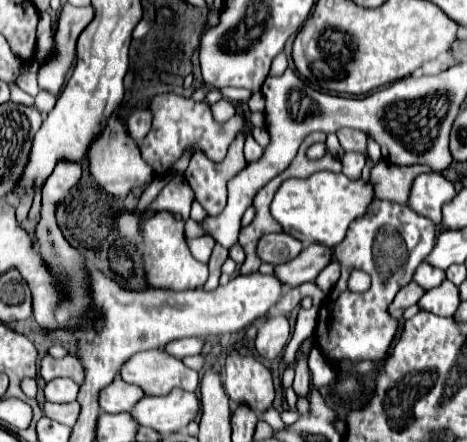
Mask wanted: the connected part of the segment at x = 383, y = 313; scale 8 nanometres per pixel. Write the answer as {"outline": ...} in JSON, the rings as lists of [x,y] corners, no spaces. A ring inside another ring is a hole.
{"outline":[[[373,199],[371,207],[367,207],[367,215],[361,215],[351,223],[343,243],[335,247],[335,257],[341,261],[341,277],[319,311],[327,311],[327,315],[319,321],[319,329],[315,331],[317,345],[333,365],[337,365],[339,359],[385,359],[397,333],[397,321],[387,315],[387,305],[401,287],[411,283],[417,265],[431,253],[435,237],[437,225],[431,219],[417,215],[407,205],[383,199]],[[353,269],[363,269],[371,275],[373,285],[369,291],[351,293],[347,289],[347,279]]]}

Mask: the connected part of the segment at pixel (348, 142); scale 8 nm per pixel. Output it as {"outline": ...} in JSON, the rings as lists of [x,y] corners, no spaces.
{"outline":[[[341,129],[337,133],[339,137],[339,143],[345,151],[359,151],[359,153],[365,153],[365,159],[369,159],[367,155],[367,137],[361,133],[361,131],[355,131],[355,129]]]}

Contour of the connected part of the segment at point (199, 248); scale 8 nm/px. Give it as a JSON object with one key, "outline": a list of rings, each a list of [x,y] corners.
{"outline":[[[199,237],[199,239],[187,239],[189,243],[189,249],[193,253],[193,257],[201,263],[207,263],[209,257],[211,257],[211,251],[213,251],[213,245],[215,245],[215,239],[213,237]]]}

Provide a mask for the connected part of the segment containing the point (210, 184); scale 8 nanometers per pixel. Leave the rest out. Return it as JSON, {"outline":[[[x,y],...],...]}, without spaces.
{"outline":[[[237,133],[221,163],[213,163],[203,151],[195,151],[191,157],[187,169],[187,173],[191,173],[189,185],[195,191],[195,199],[207,209],[211,217],[219,215],[227,203],[227,179],[237,175],[237,171],[247,165],[243,157],[243,141],[245,133]]]}

